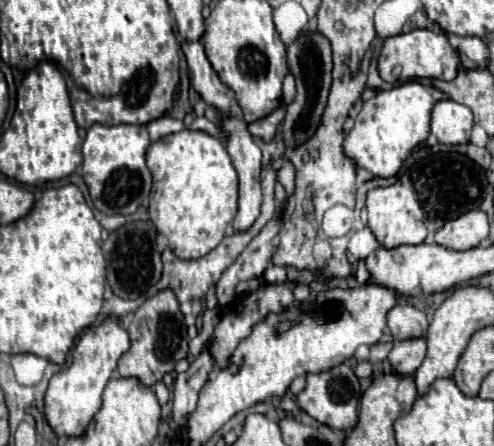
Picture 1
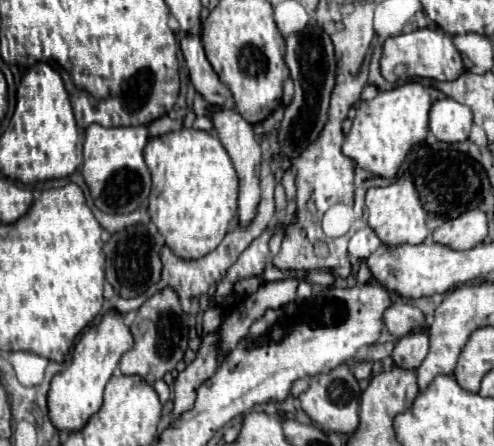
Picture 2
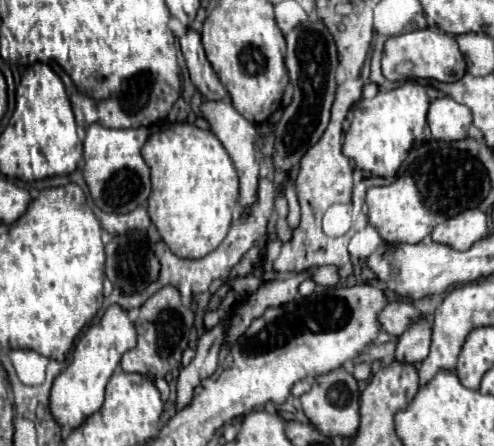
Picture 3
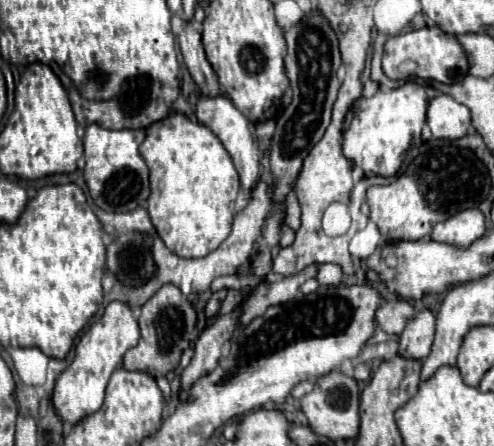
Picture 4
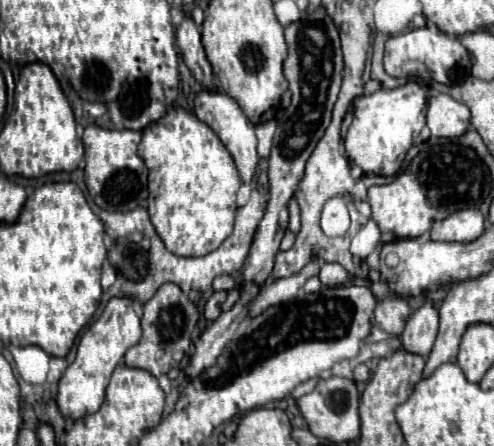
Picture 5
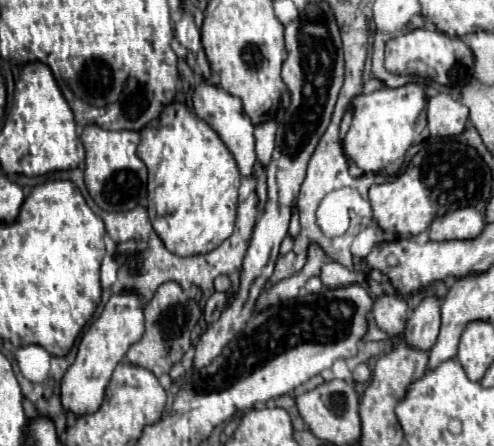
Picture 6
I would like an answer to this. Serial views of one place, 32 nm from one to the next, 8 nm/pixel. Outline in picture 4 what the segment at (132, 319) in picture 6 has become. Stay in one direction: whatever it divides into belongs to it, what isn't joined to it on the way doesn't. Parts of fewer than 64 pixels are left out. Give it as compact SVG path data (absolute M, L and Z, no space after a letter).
M110 302L98 322L94 322L80 338L76 346L74 362L60 374L56 380L56 412L64 416L64 422L76 424L84 416L96 412L104 402L104 390L114 368L122 362L126 350L136 346L140 340L138 318L132 312L132 306L126 302Z

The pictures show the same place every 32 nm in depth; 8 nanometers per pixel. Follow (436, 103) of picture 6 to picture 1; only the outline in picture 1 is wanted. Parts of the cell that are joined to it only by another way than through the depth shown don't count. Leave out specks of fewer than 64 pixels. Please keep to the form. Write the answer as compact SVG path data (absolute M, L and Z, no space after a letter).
M440 100L432 108L430 128L442 144L464 144L470 140L472 112L454 100Z

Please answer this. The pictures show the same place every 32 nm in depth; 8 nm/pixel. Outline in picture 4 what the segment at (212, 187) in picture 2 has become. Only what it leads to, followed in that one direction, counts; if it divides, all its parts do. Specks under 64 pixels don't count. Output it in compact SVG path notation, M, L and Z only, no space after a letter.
M182 112L150 124L140 146L150 168L148 214L166 248L182 258L200 258L216 250L232 230L240 178L218 136Z

